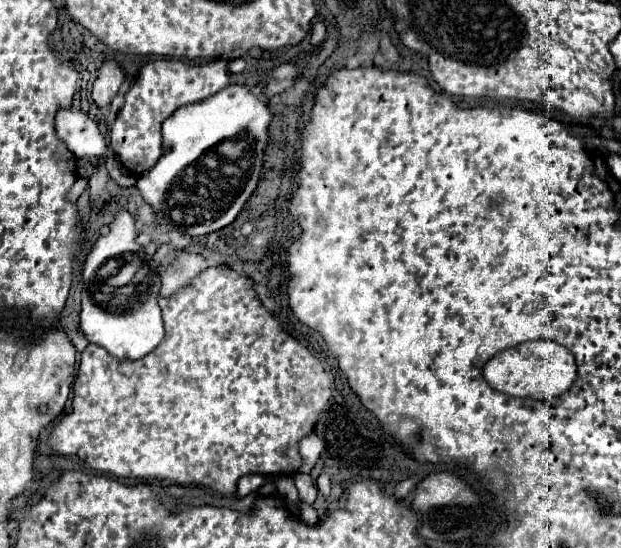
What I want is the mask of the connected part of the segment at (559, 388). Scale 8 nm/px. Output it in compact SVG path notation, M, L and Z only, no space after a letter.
M539 339L539 341L521 343L517 347L503 351L501 355L495 355L483 367L483 377L493 389L497 389L505 395L551 399L551 397L563 395L571 389L571 385L577 379L577 363L575 363L575 357L565 347L561 347L553 341Z

